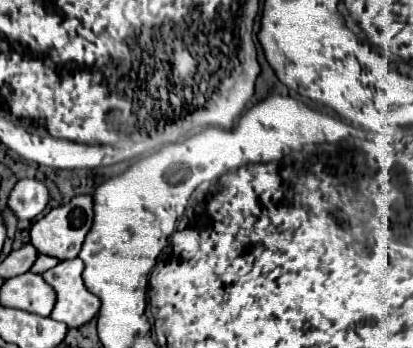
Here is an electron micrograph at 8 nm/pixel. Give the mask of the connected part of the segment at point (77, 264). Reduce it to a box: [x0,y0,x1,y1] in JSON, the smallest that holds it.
[43,257,101,327]

